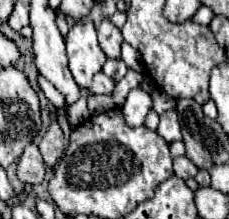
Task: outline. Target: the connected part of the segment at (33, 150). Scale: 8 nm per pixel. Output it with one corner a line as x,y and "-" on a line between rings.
35,142
27,144
19,162
17,162
17,178
25,184
41,184
45,178
45,162

